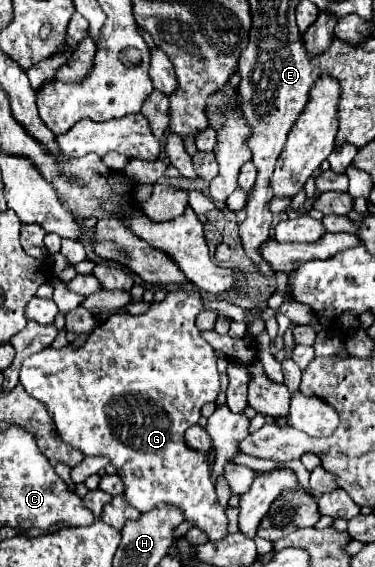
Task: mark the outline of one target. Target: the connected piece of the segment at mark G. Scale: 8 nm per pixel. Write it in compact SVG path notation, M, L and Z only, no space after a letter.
M197 289L169 291L161 303L153 301L143 315L111 315L105 323L95 327L81 347L47 347L27 357L19 377L25 391L45 403L65 443L85 455L103 455L111 459L125 483L125 497L135 509L147 513L157 503L175 505L185 513L185 519L203 529L211 541L221 541L227 537L227 515L217 503L207 455L183 443L185 431L199 421L201 407L205 403L215 403L221 391L215 351L195 327L203 303Z

